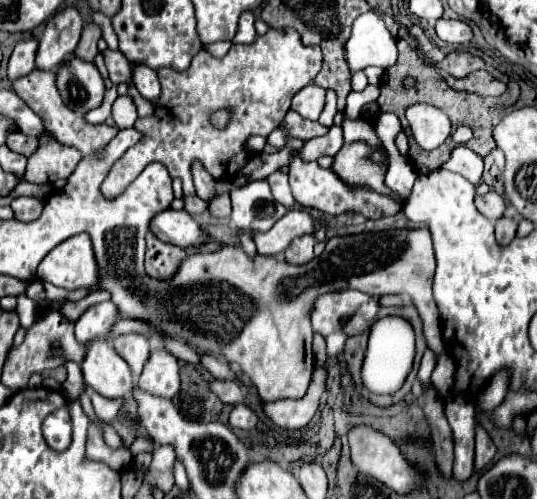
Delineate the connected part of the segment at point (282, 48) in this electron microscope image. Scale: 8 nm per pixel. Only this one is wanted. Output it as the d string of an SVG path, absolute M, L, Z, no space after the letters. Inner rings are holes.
M268 29L266 35L250 45L232 45L222 59L210 57L202 49L186 71L160 69L158 79L162 93L154 101L156 111L152 117L136 121L134 127L142 131L144 137L114 163L102 183L102 195L116 199L142 169L154 161L164 163L170 177L182 179L184 195L194 195L190 175L194 159L200 159L214 179L232 179L232 173L238 173L240 165L248 159L242 143L250 135L266 137L272 133L290 109L292 97L314 81L320 67L322 51L318 45L302 45L296 29ZM220 107L230 107L234 111L232 125L224 131L208 125L208 113Z

